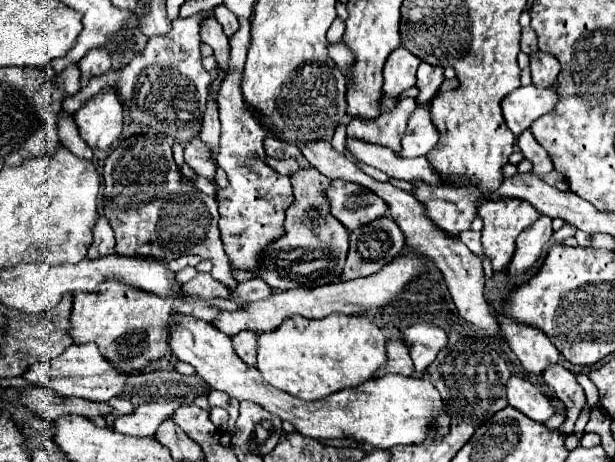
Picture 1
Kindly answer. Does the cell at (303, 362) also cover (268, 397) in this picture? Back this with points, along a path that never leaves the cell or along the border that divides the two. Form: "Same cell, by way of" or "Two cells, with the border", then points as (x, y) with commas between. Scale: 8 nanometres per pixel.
Two cells, with the border (256, 367), (260, 371), (262, 378), (270, 386), (305, 401), (315, 402), (327, 399), (328, 396), (336, 392), (352, 388)

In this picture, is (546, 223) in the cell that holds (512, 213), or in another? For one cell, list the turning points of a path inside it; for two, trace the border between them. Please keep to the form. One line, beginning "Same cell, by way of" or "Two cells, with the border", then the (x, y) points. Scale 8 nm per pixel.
Two cells, with the border (507, 268), (514, 257), (518, 236), (528, 226), (536, 222), (541, 215)

